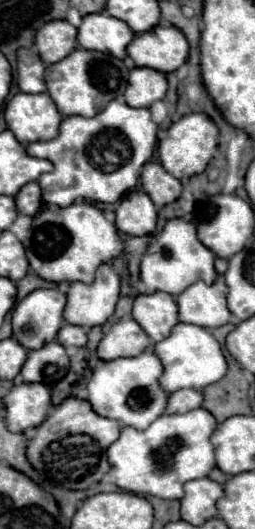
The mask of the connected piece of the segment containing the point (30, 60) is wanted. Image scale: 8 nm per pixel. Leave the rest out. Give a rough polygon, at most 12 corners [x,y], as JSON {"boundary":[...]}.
{"boundary":[[17,51],[18,93],[42,93],[44,63],[38,53]]}

